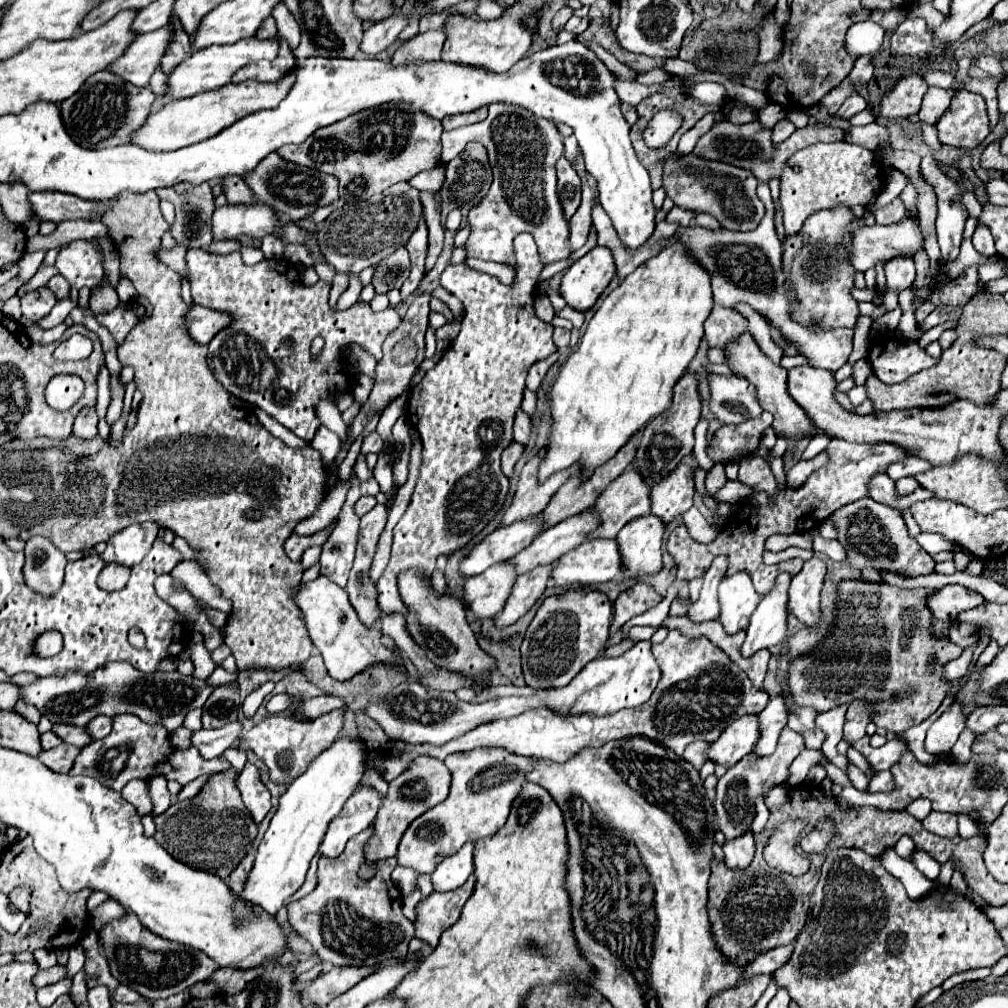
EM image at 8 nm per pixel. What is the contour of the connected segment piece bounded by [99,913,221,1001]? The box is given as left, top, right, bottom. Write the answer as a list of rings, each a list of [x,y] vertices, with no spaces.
[[[125,913],[121,919],[109,921],[103,929],[99,929],[99,939],[103,953],[109,961],[111,975],[121,985],[131,987],[139,995],[153,1001],[187,991],[195,983],[207,981],[217,969],[221,969],[219,963],[215,963],[199,949],[191,949],[173,941],[163,941],[163,937],[155,937],[155,933],[143,929],[143,925],[135,921],[135,913]]]

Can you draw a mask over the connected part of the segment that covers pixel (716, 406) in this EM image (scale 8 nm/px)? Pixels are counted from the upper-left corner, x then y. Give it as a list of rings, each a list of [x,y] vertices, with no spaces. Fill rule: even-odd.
[[[709,375],[709,411],[721,423],[739,423],[747,417],[757,417],[759,403],[755,401],[755,387],[743,377]]]

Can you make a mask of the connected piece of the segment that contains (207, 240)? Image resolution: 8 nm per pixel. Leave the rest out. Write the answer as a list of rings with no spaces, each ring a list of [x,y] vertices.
[[[175,185],[169,189],[157,191],[161,199],[167,199],[175,205],[175,223],[171,225],[171,237],[183,245],[185,249],[205,249],[213,241],[213,229],[211,229],[211,215],[215,211],[215,197],[211,193],[209,185],[199,185],[199,189],[191,185]]]

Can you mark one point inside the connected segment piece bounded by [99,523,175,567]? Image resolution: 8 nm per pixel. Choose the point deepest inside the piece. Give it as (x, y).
(127, 547)

